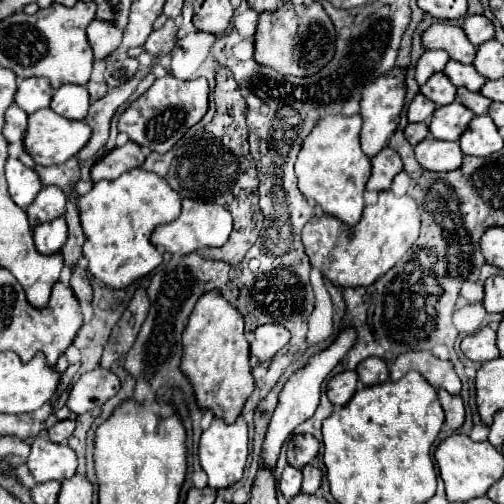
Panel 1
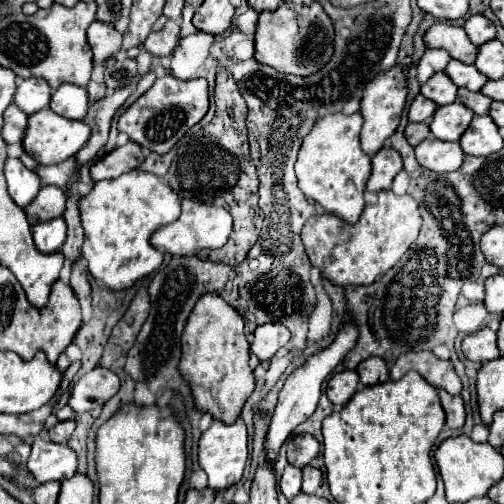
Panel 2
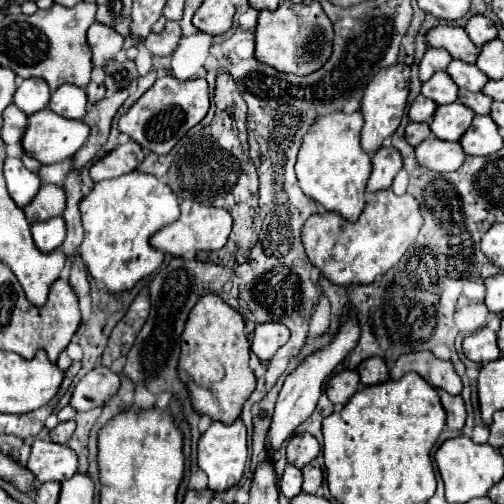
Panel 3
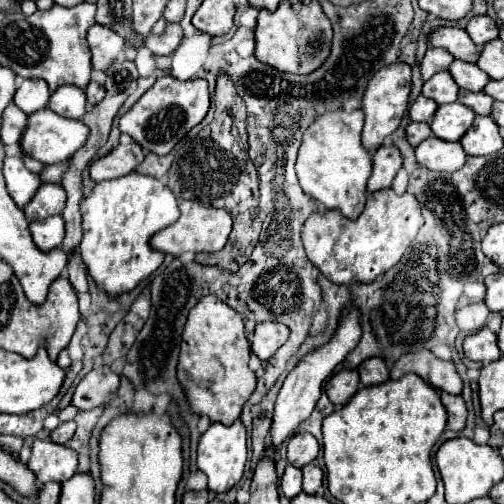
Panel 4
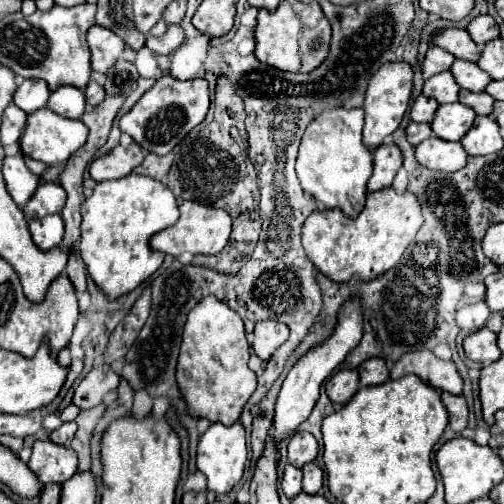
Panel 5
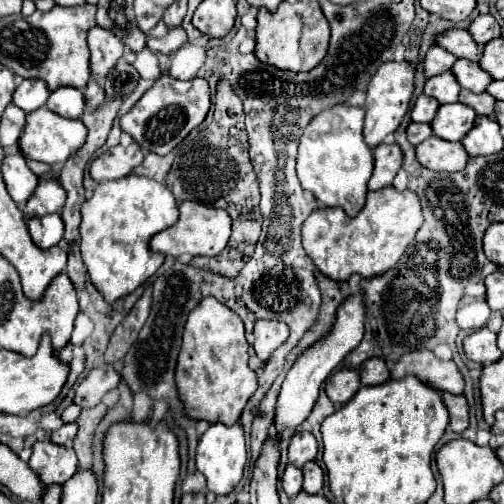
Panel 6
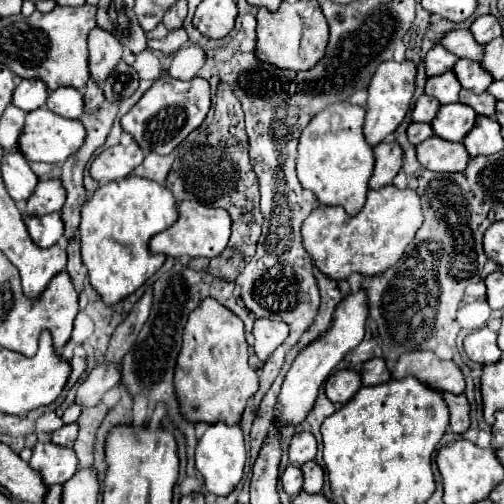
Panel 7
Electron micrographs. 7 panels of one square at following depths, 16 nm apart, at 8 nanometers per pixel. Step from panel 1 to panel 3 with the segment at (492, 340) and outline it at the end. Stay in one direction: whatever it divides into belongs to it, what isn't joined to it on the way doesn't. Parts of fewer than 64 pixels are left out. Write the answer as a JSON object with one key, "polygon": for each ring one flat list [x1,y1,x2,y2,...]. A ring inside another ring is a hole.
{"polygon":[[480,328,478,332,466,336,462,342,462,352,468,360,480,362,480,364,486,364,486,362,500,358,496,334,490,328]]}

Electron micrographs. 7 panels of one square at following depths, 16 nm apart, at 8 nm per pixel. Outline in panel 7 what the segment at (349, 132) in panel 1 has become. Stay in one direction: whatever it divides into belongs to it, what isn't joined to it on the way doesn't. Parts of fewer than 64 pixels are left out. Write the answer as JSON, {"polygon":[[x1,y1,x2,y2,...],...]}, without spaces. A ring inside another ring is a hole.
{"polygon":[[348,102,332,104,310,120,298,144,296,172,300,184,314,192,322,204,342,206,348,216,356,216,362,210,368,194,368,180,374,168,374,152,362,136,362,124,362,106,352,106]]}

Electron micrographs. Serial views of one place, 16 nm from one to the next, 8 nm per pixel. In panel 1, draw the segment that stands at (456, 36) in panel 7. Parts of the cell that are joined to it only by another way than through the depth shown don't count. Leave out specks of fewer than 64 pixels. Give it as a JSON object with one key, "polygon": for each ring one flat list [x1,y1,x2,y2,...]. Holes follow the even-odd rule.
{"polygon":[[436,22,420,36,424,50,444,50,450,58,474,58,476,46,468,42,460,26]]}

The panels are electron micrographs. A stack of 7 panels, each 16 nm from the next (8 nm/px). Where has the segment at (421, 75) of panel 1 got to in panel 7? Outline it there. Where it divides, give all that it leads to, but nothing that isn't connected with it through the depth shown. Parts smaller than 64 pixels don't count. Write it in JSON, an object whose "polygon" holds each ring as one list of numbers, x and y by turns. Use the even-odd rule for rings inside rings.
{"polygon":[[434,46,428,50,426,54,426,60,424,60,424,66,426,66,426,76,436,76,436,74,442,74,442,72,448,72,452,70,452,64,456,64,458,56,452,56,444,46]]}

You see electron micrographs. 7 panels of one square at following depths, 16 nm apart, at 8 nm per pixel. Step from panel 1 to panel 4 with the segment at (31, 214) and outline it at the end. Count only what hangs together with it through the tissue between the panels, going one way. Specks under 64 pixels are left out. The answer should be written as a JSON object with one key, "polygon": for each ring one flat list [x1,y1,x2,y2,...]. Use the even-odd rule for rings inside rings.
{"polygon":[[42,184,36,192,36,196,24,206,24,214,28,222,32,220,44,220,48,216,62,214,66,204,66,192,58,184]]}

